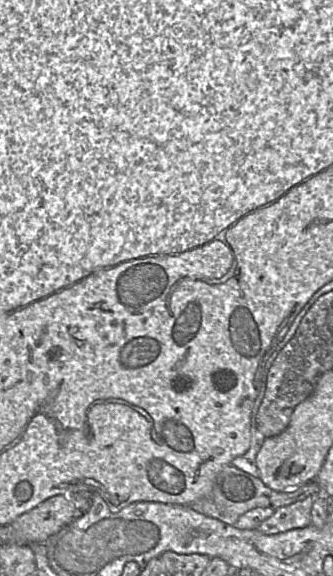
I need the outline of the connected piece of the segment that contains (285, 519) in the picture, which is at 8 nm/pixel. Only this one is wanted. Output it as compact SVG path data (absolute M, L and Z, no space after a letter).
M307 497L275 509L273 515L263 521L257 530L262 534L272 535L309 526L311 524L313 500L314 497Z

